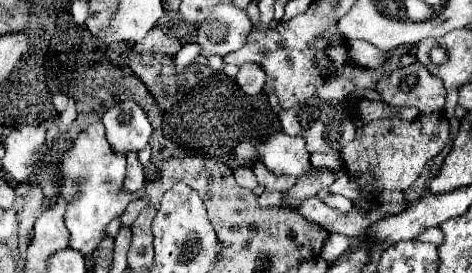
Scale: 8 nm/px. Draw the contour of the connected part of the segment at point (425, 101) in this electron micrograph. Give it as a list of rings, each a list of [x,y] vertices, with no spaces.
[[[415,62],[381,78],[377,86],[383,102],[389,106],[413,106],[421,114],[445,110],[445,86],[423,64]]]

